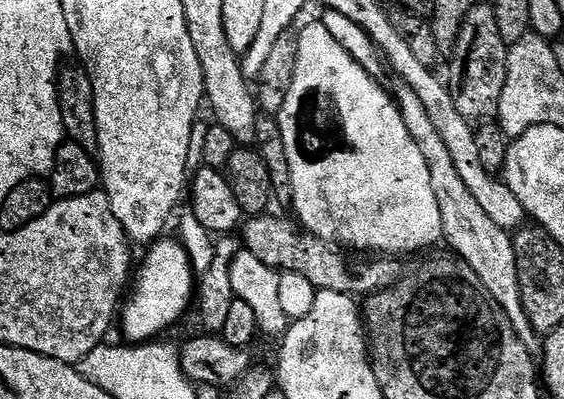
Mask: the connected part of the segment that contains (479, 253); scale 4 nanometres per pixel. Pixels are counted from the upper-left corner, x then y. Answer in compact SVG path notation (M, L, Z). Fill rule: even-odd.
M404 84L398 87L397 94L395 90L396 105L403 116L407 132L411 133L419 152L423 152L423 160L427 160L427 168L431 172L431 188L435 188L435 200L439 200L439 216L443 216L444 241L449 241L449 246L453 249L450 251L460 258L466 267L470 266L468 269L472 274L483 280L483 288L487 288L495 304L503 308L519 340L523 340L530 352L536 351L539 346L539 335L534 330L523 304L519 288L519 268L510 231L499 228L499 224L495 224L495 220L491 220L491 216L487 216L487 212L479 208L475 196L471 196L467 184L463 184L463 179L459 177L459 171L455 169L455 164L451 160L451 152L447 152L447 144L443 144L443 136L439 136L435 124L431 124L431 116L427 116L427 108L423 108L423 102L415 90Z

